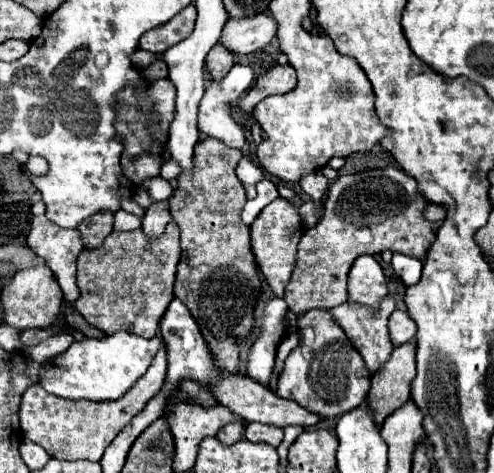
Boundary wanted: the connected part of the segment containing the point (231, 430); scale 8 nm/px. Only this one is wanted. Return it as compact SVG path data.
M230 422L216 434L216 438L224 444L234 444L234 442L242 440L242 430L244 430L242 422Z

